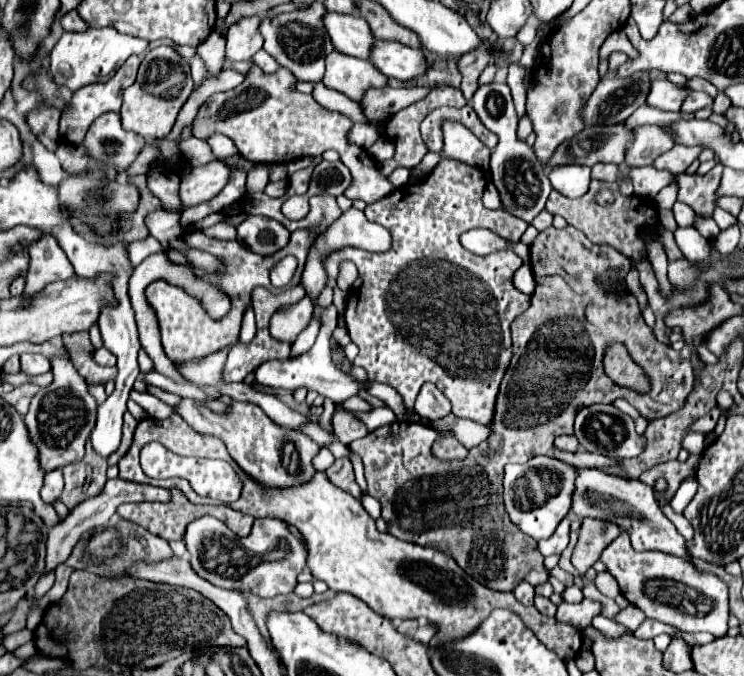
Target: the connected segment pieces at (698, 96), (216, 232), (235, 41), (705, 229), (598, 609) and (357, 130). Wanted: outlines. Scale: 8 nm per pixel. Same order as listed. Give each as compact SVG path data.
M689 90L687 96L685 96L685 100L683 100L683 104L681 104L681 112L685 112L685 114L693 114L693 112L705 108L705 106L711 106L711 104L713 104L713 98L709 98L707 94Z
M220 222L209 228L205 228L203 233L208 237L218 240L235 240L235 236L237 236L235 226L225 224L225 222Z
M247 16L247 18L239 18L235 24L229 26L227 32L227 56L233 62L243 62L243 60L251 60L255 52L261 50L263 46L263 38L257 32L257 26L261 22L261 16Z
M695 216L695 230L701 234L701 236L705 236L705 238L715 238L717 234L719 234L719 226L717 226L717 222L713 220L713 218L707 218L707 220L703 220L701 216Z
M583 598L581 602L577 604L567 604L567 602L561 602L557 606L557 614L555 618L559 622L567 622L571 626L575 626L579 632L583 632L585 628L591 626L591 620L595 616L599 616L603 612L603 604L597 602L597 600L591 600L591 598Z
M355 122L353 128L347 132L347 140L349 140L351 144L357 144L357 146L365 148L365 150L367 150L377 138L379 138L379 132L377 132L377 128L371 126L371 124Z

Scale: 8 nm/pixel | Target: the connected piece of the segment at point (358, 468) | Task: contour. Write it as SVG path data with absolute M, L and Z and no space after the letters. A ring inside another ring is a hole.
M348 446L348 449L350 451L350 461L352 462L353 469L354 469L354 475L357 484L359 484L360 488L365 492L367 483L364 476L364 467L361 458L354 453Z

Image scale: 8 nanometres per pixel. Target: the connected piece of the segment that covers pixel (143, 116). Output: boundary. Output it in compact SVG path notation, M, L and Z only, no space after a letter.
M159 46L145 54L141 60L137 80L131 88L123 92L123 106L121 106L121 122L125 130L137 132L143 138L165 138L193 90L193 80L189 74L189 64L183 60L173 48Z

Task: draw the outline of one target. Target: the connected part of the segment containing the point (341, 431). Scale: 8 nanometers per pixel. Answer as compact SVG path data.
M337 412L333 416L332 427L335 436L341 442L353 442L357 438L363 438L369 432L357 418L353 418L351 414L345 414L345 412Z

